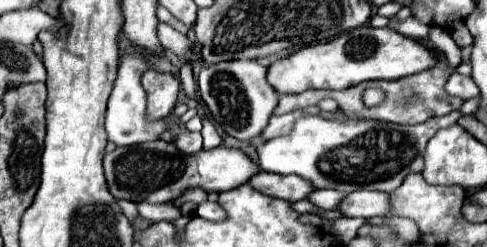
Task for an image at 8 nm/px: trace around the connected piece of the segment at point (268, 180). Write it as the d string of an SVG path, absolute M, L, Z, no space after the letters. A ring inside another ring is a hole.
M260 171L254 177L250 177L248 183L252 185L252 189L258 189L264 195L278 197L284 201L300 201L310 191L314 191L314 187L300 177L276 175L276 173L266 173L266 171Z

